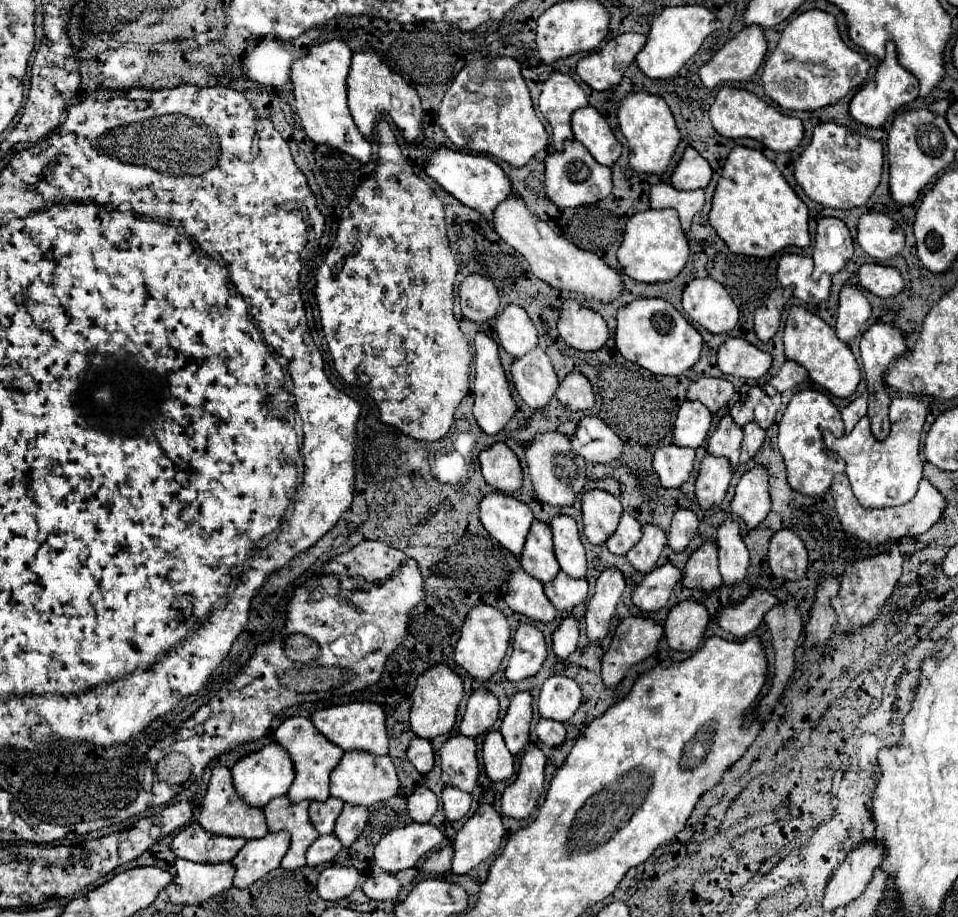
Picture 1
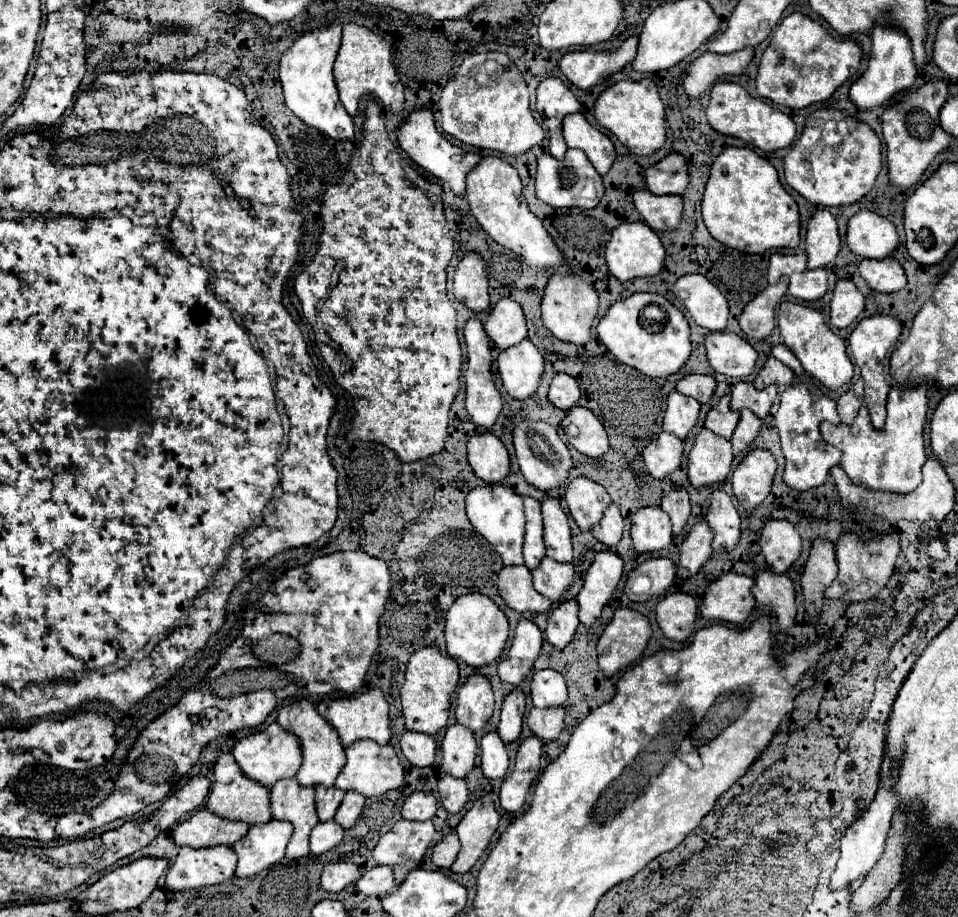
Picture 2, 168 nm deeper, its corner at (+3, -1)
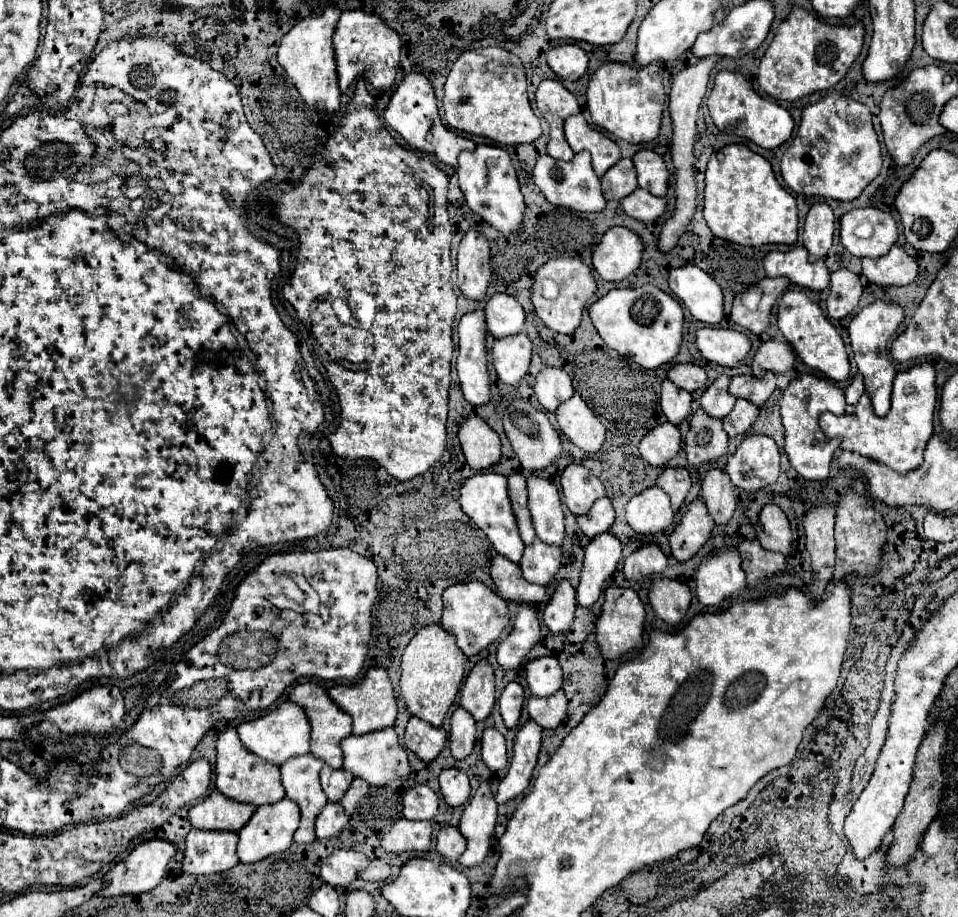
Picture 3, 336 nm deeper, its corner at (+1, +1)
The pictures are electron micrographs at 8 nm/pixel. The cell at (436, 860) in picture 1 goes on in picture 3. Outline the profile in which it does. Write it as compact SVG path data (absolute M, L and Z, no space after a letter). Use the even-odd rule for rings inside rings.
M444 826L438 832L438 842L436 842L436 850L450 862L456 862L460 858L460 854L466 848L466 838L460 834L460 830L456 826Z

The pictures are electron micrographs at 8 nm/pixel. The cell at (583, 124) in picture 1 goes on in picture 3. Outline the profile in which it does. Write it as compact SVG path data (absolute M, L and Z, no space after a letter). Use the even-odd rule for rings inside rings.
M582 114L570 116L564 124L564 132L570 148L576 154L582 150L588 150L592 154L592 166L598 178L602 178L606 170L620 160L620 148L602 132L590 128Z

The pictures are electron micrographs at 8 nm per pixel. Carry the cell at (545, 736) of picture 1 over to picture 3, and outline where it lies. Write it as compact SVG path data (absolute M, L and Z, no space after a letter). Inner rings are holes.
M558 690L546 698L532 696L526 708L530 712L530 718L542 728L558 728L562 718L566 718L566 694L564 690Z

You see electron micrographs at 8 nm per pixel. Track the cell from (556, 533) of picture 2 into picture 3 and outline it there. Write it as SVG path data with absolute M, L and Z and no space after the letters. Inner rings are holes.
M530 476L528 484L528 510L536 536L552 546L560 546L564 540L564 512L558 490L552 480Z

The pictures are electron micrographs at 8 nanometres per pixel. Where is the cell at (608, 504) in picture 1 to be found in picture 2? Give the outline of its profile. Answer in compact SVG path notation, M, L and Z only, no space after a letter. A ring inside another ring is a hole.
M582 476L574 478L566 486L564 498L568 502L572 518L584 532L592 530L604 516L604 510L612 504L610 494L600 484Z

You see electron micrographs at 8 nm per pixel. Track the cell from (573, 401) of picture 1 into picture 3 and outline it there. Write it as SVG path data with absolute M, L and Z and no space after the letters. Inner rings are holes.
M544 368L536 376L534 394L544 410L556 410L562 402L566 402L572 394L572 380L562 368Z

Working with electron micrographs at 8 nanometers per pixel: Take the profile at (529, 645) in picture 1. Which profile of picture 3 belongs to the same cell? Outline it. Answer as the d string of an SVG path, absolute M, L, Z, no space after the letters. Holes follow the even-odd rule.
M520 604L512 632L498 644L498 664L506 670L518 668L528 650L540 640L540 622L532 606Z

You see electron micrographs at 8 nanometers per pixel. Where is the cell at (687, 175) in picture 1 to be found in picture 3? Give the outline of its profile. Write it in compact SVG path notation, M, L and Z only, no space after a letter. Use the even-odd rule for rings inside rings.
M638 150L632 160L638 172L638 186L654 196L664 196L668 190L668 168L662 156L652 150Z

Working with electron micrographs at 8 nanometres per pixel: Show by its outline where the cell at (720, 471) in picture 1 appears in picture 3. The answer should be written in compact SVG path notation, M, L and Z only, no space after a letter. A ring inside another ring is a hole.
M698 408L690 418L690 430L684 440L684 452L688 464L694 468L714 462L718 456L726 454L728 434L722 430L722 420L708 416Z

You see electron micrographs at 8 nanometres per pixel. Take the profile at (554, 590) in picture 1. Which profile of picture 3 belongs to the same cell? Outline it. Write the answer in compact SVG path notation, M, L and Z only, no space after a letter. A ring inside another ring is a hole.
M534 538L534 542L524 548L522 560L518 564L522 576L528 582L546 586L560 568L560 548L544 544L542 540Z

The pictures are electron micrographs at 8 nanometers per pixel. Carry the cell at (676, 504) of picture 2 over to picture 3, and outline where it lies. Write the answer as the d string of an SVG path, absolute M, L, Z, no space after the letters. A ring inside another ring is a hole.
M684 466L678 468L664 468L664 472L658 476L656 484L670 496L672 510L678 512L688 490L690 490L690 474Z

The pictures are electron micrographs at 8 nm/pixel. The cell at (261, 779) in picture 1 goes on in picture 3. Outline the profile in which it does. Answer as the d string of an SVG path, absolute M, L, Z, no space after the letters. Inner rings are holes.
M290 700L278 704L274 710L266 712L264 716L260 716L256 720L242 722L238 726L238 734L250 752L254 752L260 758L274 762L274 764L282 764L294 756L302 756L302 754L310 752L310 724L308 724L306 712L302 706L298 706Z

